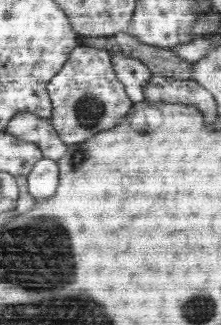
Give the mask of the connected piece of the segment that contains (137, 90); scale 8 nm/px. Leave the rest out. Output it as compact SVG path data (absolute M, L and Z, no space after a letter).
M111 54L111 63L113 63L113 69L119 77L119 82L125 87L129 99L134 104L146 102L143 86L147 84L148 77L152 74L148 66L125 54Z

